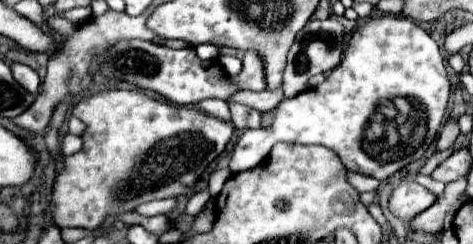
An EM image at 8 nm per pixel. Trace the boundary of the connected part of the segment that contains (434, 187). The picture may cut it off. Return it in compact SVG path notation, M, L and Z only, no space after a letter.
M418 175L414 181L416 181L416 183L422 183L424 187L428 187L430 193L434 193L436 197L440 197L440 193L444 193L444 185L442 185L440 181L434 181L434 179L426 177L426 175Z

